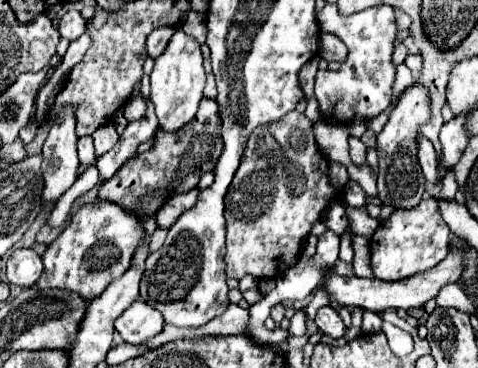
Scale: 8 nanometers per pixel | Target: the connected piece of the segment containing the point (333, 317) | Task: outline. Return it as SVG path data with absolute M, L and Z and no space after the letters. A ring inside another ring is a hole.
M330 305L318 309L318 315L316 315L314 323L318 325L318 329L320 329L324 335L330 335L330 337L334 337L334 339L336 339L336 337L342 337L344 331L346 331L346 327L344 327L338 311L336 311L334 307L330 307Z

